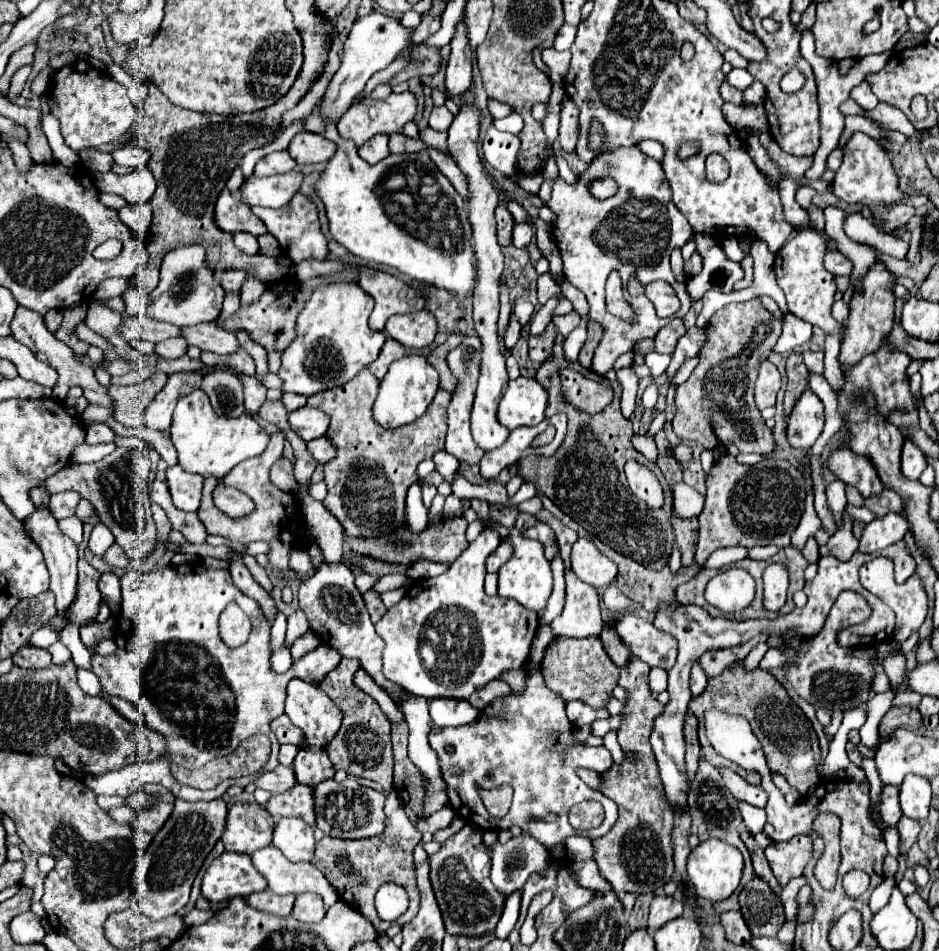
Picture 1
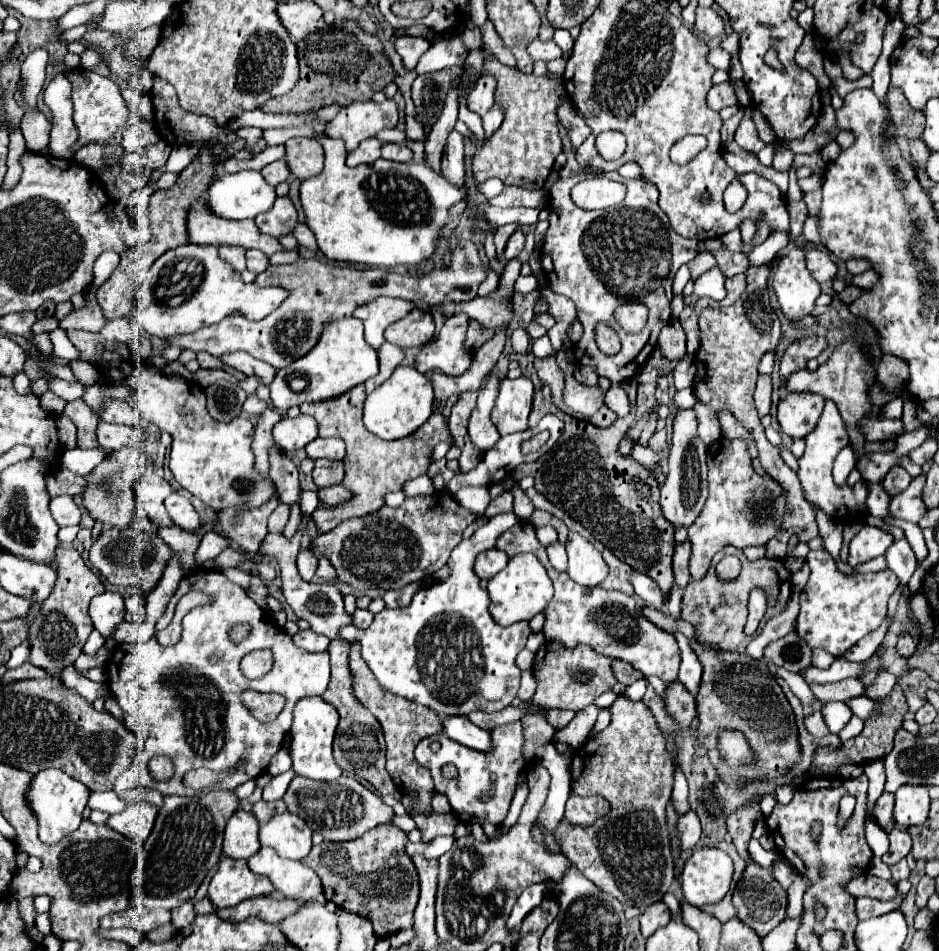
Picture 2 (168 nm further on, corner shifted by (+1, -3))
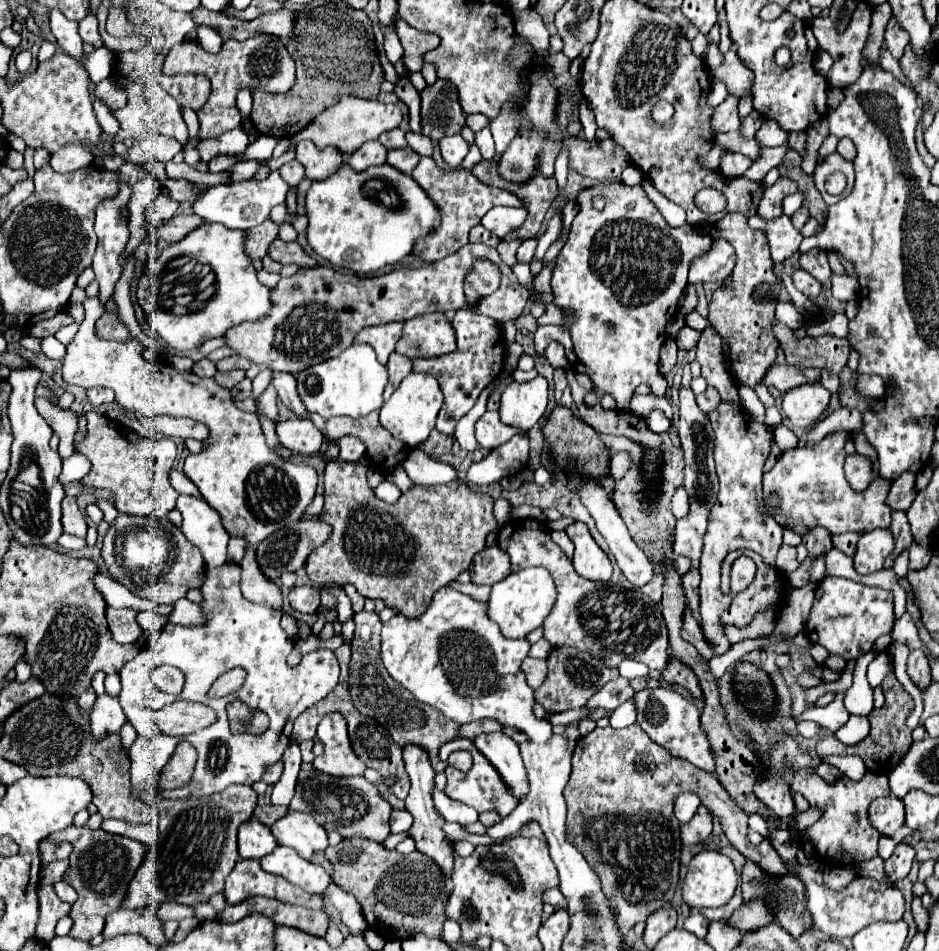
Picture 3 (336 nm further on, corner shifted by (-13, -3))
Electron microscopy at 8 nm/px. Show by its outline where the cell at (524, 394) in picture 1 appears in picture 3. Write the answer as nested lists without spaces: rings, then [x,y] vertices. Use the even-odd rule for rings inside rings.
[[[536,377],[528,383],[508,383],[500,397],[500,421],[522,431],[536,425],[546,411],[548,383],[544,377]]]

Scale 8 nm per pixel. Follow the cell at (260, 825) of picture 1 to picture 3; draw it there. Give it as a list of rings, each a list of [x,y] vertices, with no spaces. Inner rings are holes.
[[[250,819],[238,829],[238,853],[242,859],[262,859],[272,853],[278,841],[274,839],[270,827],[258,823],[258,819]]]

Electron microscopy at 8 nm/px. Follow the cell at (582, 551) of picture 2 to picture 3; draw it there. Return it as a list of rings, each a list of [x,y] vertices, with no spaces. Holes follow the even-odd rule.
[[[580,521],[566,527],[568,537],[574,543],[574,569],[578,575],[590,581],[608,581],[612,575],[612,565],[608,555],[596,545],[588,527]]]

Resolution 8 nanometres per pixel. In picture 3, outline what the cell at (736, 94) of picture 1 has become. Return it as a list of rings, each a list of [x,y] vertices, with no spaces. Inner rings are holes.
[[[728,95],[722,105],[714,111],[714,135],[726,133],[726,131],[738,131],[740,129],[740,117],[738,117],[738,97]]]

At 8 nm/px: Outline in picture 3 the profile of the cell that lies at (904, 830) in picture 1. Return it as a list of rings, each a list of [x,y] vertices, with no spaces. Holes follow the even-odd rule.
[[[898,843],[896,851],[892,853],[890,859],[886,859],[886,865],[884,865],[884,873],[886,873],[890,885],[894,885],[896,881],[900,881],[908,875],[912,861],[914,861],[914,855],[916,855],[916,851],[910,845]]]

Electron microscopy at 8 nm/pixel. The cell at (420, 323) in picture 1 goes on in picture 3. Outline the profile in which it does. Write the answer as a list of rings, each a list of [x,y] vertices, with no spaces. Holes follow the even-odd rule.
[[[424,313],[406,321],[396,343],[396,353],[410,359],[432,359],[452,353],[454,349],[454,329],[444,313]]]

